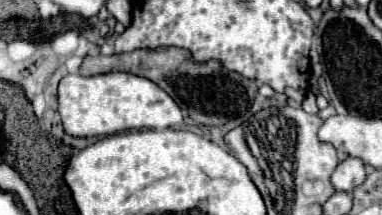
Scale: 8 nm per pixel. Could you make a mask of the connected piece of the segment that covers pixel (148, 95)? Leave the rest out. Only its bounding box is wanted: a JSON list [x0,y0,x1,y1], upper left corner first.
[57,72,183,136]

